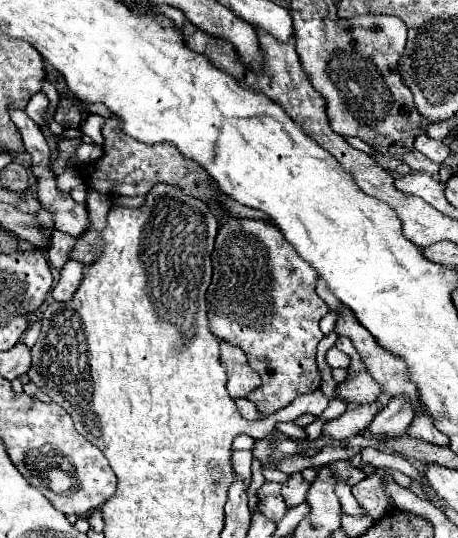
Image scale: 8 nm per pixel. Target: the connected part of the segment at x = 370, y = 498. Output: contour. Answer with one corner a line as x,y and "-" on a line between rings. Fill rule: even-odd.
375,469
373,475
365,477
357,485
353,485
353,495
359,503
359,507
367,515
385,515
389,503
387,503
387,491
381,485
381,479
391,479
391,475
383,469

